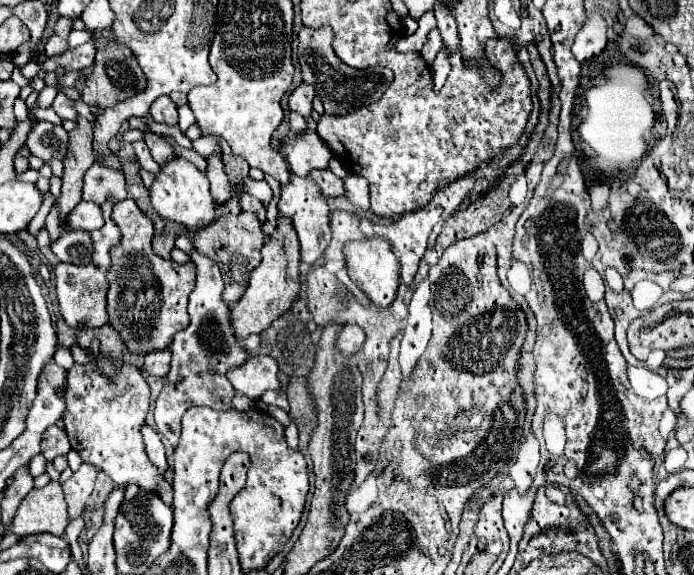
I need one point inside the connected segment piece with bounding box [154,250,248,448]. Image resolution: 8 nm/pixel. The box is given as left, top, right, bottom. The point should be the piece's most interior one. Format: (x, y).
(206, 349)

